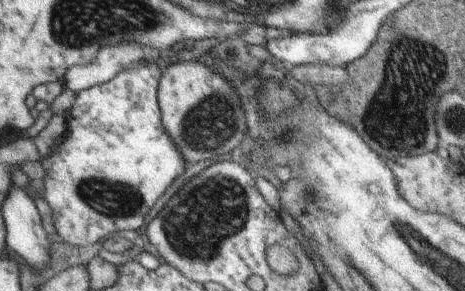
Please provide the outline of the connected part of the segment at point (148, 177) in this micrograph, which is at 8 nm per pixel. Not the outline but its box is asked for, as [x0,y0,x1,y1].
[43,58,183,246]

